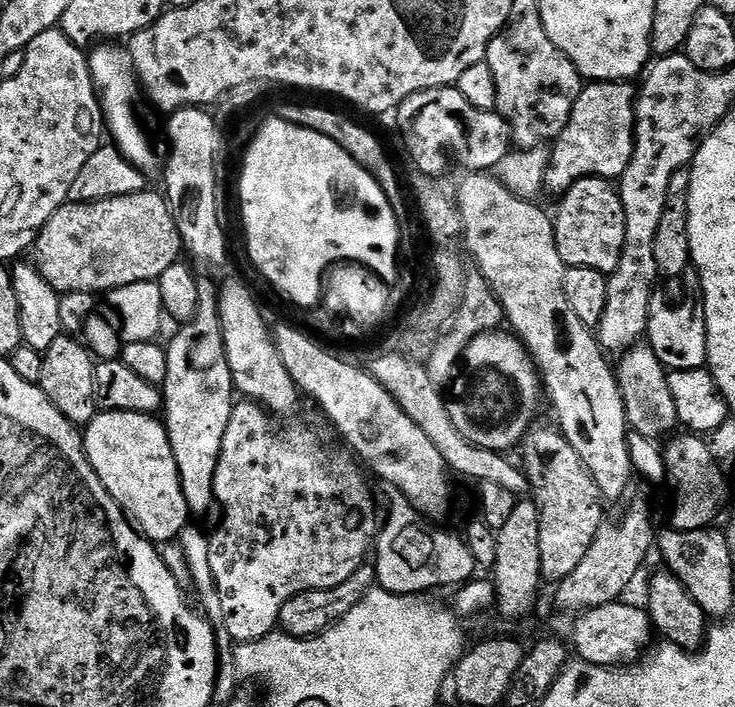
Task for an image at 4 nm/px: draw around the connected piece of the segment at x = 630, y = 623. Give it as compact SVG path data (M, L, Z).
M617 602L579 613L572 624L572 644L581 661L600 668L615 669L615 664L632 664L640 656L644 643L654 636L649 616L643 607Z

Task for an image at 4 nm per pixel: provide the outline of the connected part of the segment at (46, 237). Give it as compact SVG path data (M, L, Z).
M145 190L143 192L135 192L128 194L122 198L108 198L106 200L99 200L90 204L74 204L66 202L59 210L49 218L49 220L41 226L40 231L34 236L34 253L36 252L36 260L34 259L34 267L40 273L40 277L45 279L50 284L55 292L67 294L67 292L100 292L99 294L107 294L114 291L115 288L122 286L130 286L134 282L156 282L162 274L170 266L174 266L182 256L182 245L180 234L176 229L175 218L172 216L172 211L169 208L168 201L158 191L151 192Z

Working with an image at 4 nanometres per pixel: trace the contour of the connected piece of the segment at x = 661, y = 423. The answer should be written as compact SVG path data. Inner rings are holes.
M637 346L626 350L619 357L618 370L614 375L617 381L618 395L623 399L624 418L627 427L637 436L657 441L666 432L671 433L677 427L677 411L670 396L666 370L661 366L651 348Z

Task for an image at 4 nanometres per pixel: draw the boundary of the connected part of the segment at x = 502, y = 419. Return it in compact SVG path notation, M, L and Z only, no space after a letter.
M483 332L468 344L462 364L472 372L480 372L480 380L473 382L472 389L457 404L447 405L448 418L462 439L497 454L507 453L507 448L515 449L519 445L533 427L532 419L540 400L542 404L542 381L533 357L515 335L505 332Z

